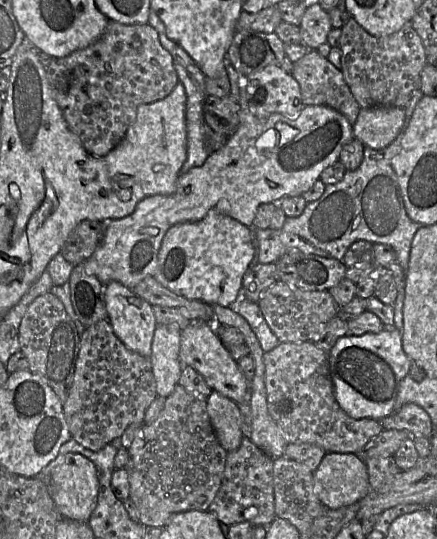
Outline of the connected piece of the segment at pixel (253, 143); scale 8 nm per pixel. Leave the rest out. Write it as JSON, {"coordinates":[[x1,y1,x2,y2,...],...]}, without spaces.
{"coordinates":[[238,75,238,85,240,123,236,132,223,146,211,152,202,166,180,174,174,194,147,196,138,202,130,215,108,221,100,243,93,254,83,262,87,274,97,277,104,285,110,281,117,281,133,289,144,278,155,275,163,238,172,226,178,223,200,221,211,210,216,210,252,227,259,205,280,203,285,197,303,195,320,179,325,168,339,161,342,148,354,138,353,125,344,115,329,106,308,105,295,119,279,113,260,119,249,108,246,75]]}

